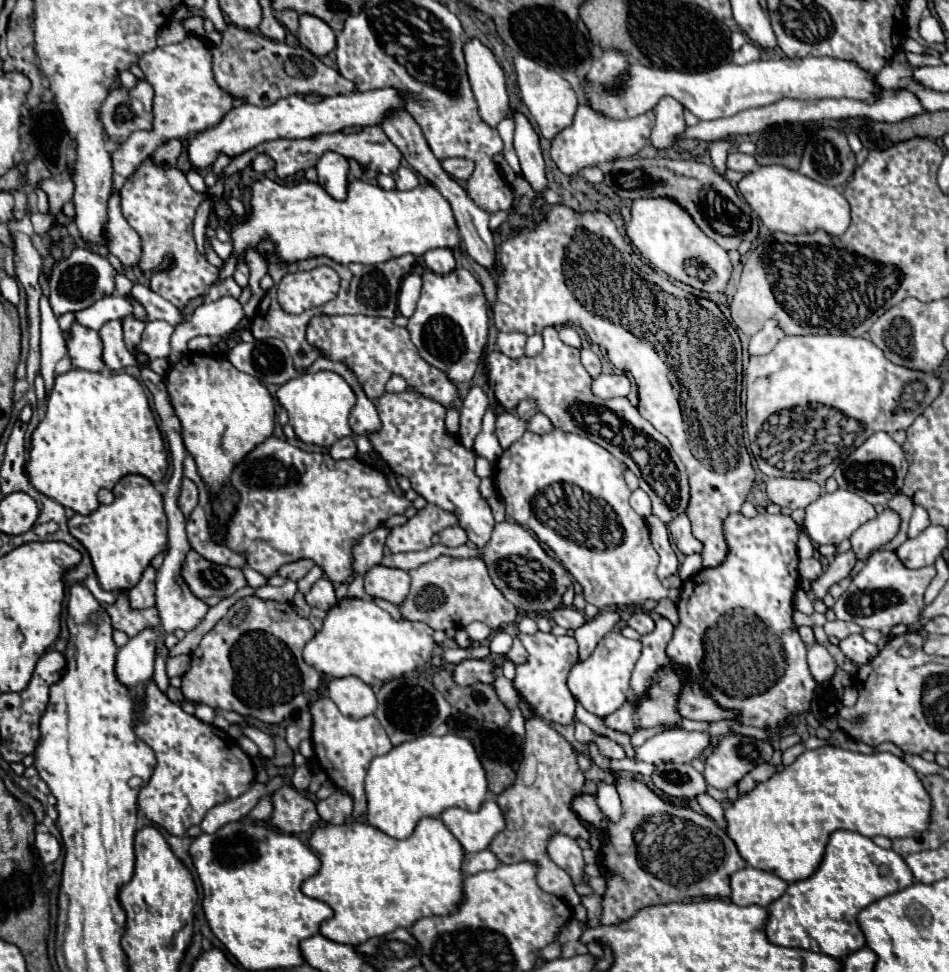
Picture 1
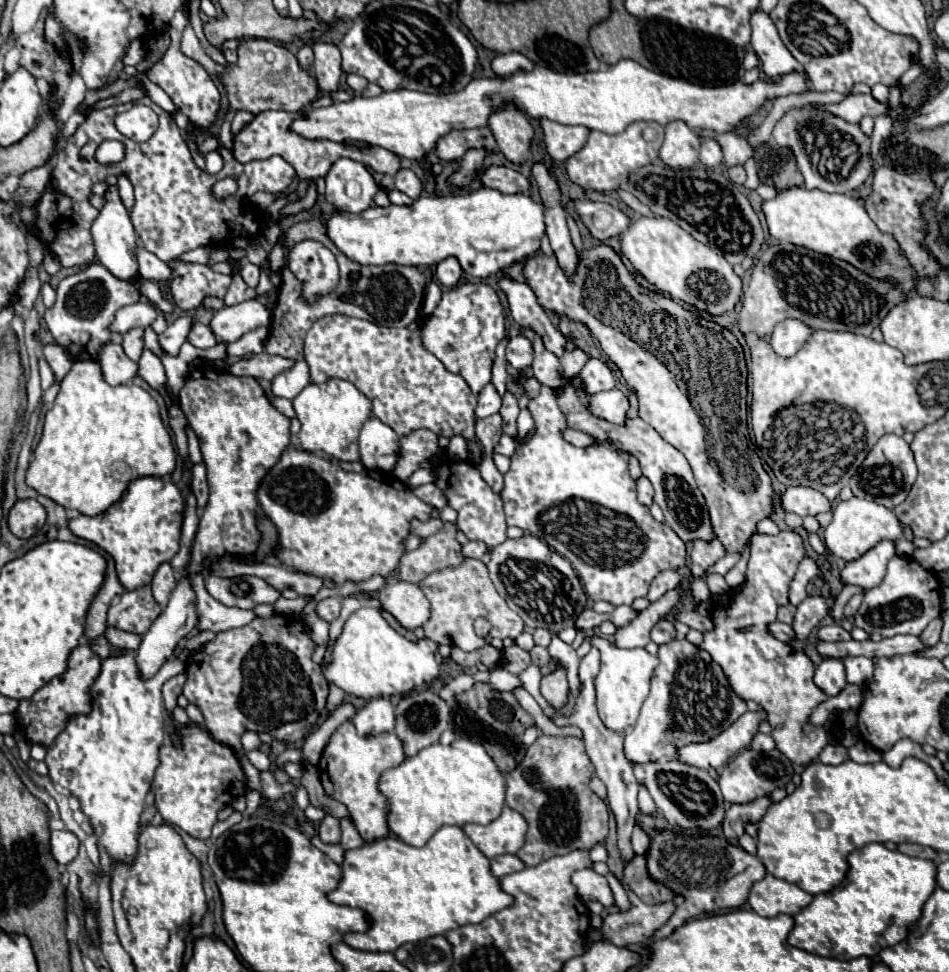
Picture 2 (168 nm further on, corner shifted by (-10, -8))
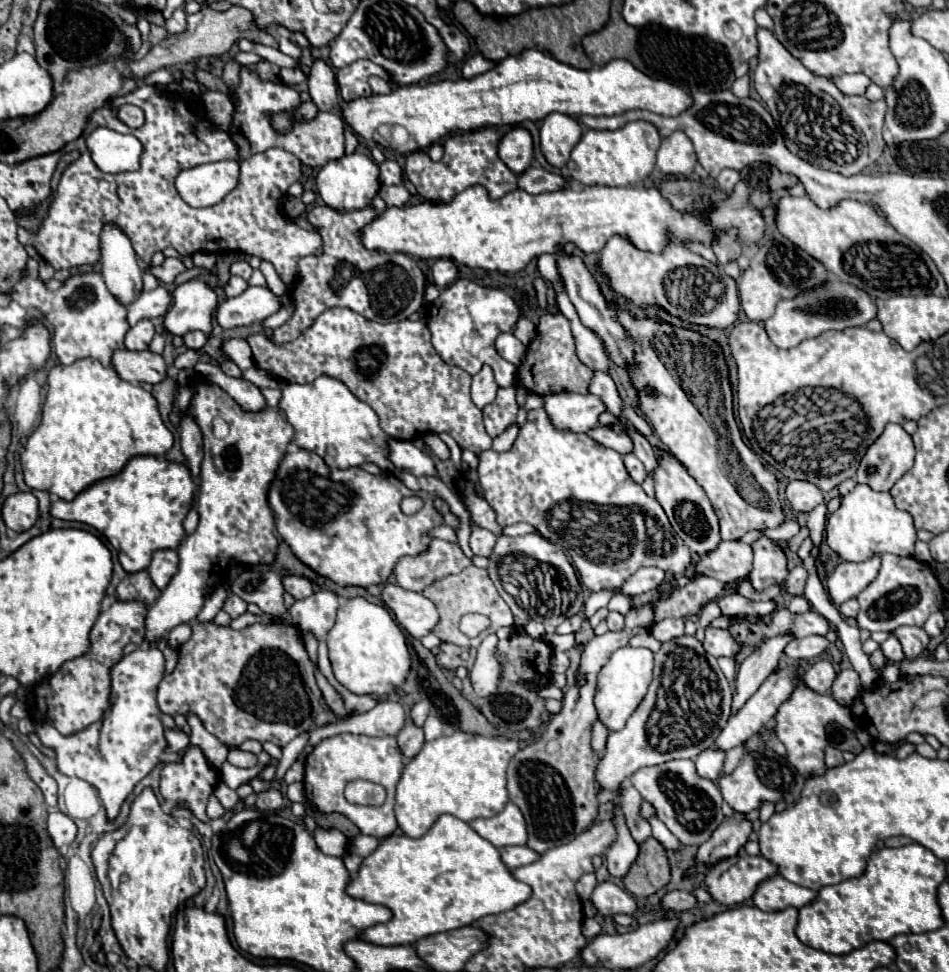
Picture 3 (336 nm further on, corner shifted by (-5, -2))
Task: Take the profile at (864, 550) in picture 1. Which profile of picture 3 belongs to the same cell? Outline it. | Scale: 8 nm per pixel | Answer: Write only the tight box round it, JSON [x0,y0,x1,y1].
[827,556,879,604]

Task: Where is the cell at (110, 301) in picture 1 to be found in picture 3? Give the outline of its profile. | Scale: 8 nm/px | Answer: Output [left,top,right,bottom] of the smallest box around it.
[127,286,171,326]

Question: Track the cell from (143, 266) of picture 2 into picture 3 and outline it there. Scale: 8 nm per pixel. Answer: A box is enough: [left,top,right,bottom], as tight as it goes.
[149,258,187,284]

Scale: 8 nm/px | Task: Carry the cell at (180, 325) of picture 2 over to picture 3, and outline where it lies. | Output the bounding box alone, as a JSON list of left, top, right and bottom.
[165,280,217,338]

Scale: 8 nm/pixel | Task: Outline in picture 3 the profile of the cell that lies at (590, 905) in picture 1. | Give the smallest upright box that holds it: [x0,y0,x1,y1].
[663,892,697,912]

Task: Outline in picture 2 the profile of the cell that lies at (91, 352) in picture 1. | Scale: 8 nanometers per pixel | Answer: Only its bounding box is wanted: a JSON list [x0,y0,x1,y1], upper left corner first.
[98,344,138,386]

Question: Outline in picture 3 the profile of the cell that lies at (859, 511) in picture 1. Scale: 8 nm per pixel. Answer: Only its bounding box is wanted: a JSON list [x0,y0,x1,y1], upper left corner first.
[825,484,917,562]

